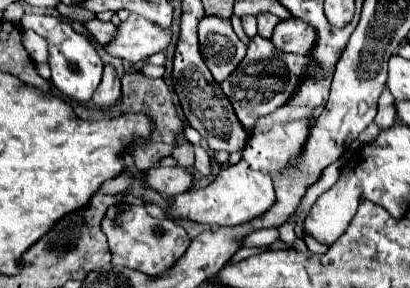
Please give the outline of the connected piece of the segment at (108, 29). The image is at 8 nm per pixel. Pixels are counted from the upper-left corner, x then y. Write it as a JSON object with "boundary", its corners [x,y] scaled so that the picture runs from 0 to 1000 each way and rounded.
{"boundary":[[[217,69],[212,83],[212,104],[217,118],[251,160],[271,153],[276,146],[276,125],[285,111],[285,90],[276,90],[276,76],[241,76],[241,69]]]}

